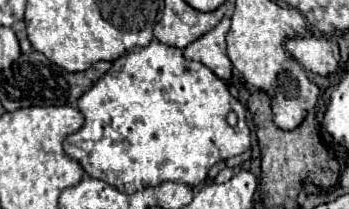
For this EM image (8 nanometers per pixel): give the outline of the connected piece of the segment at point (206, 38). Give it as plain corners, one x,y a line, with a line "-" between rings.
222,19
210,33
202,35
198,41
190,43
184,51
186,59
200,61
212,69
220,79
228,81
232,75
232,63
226,55
226,33
230,29
230,19

